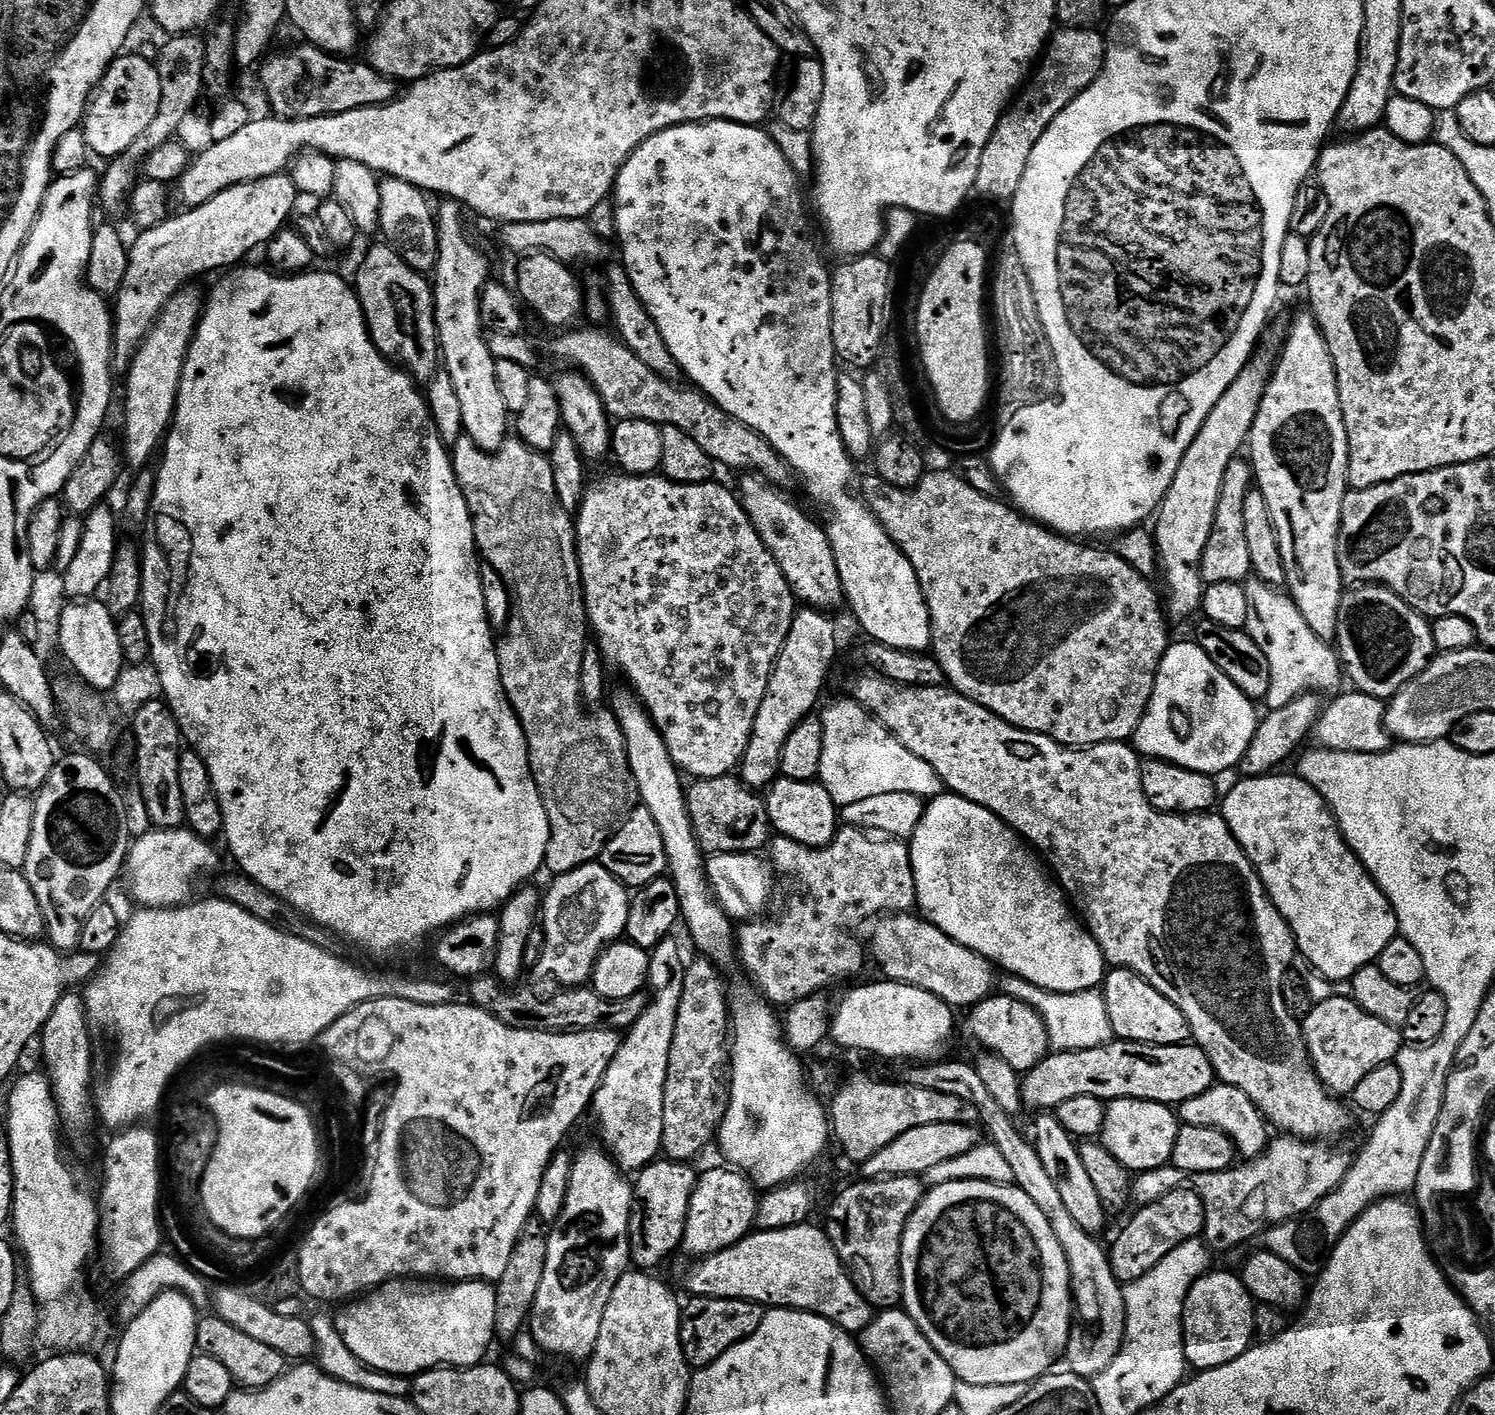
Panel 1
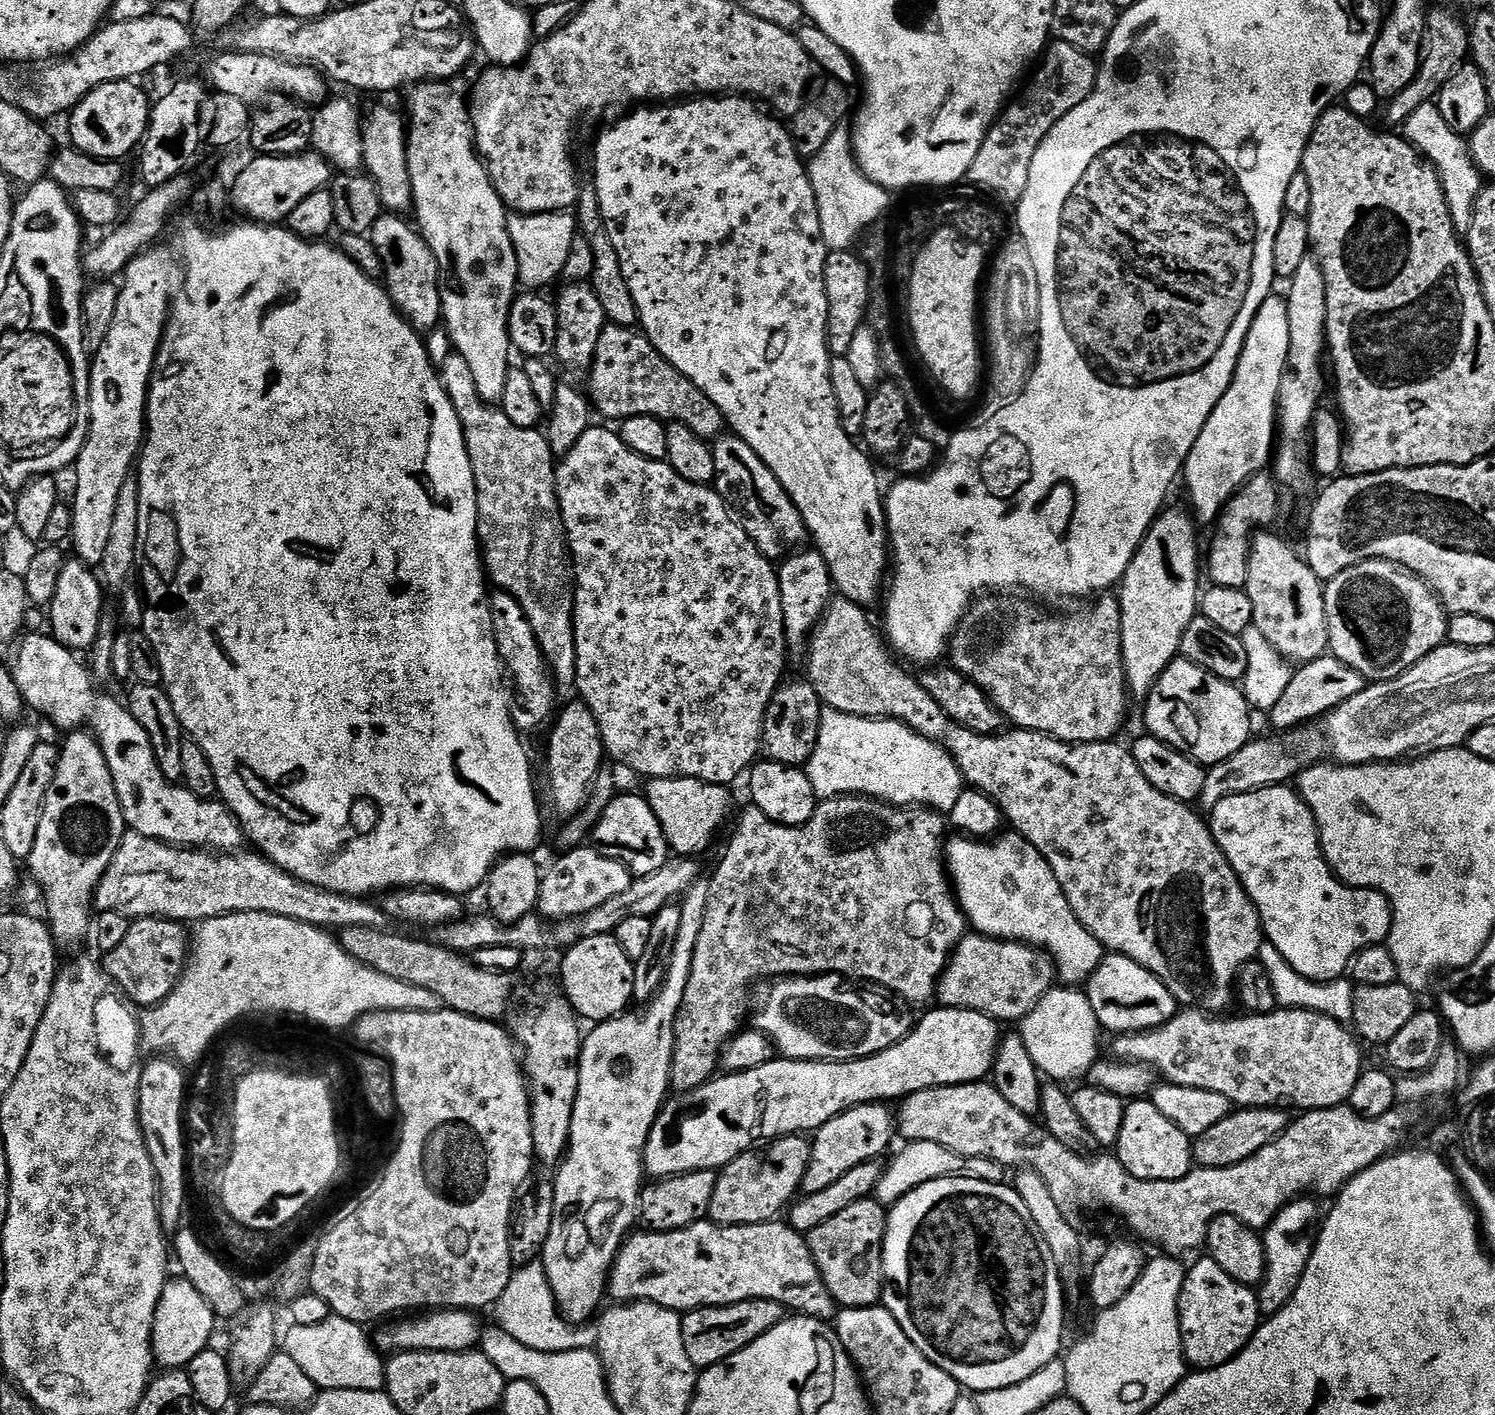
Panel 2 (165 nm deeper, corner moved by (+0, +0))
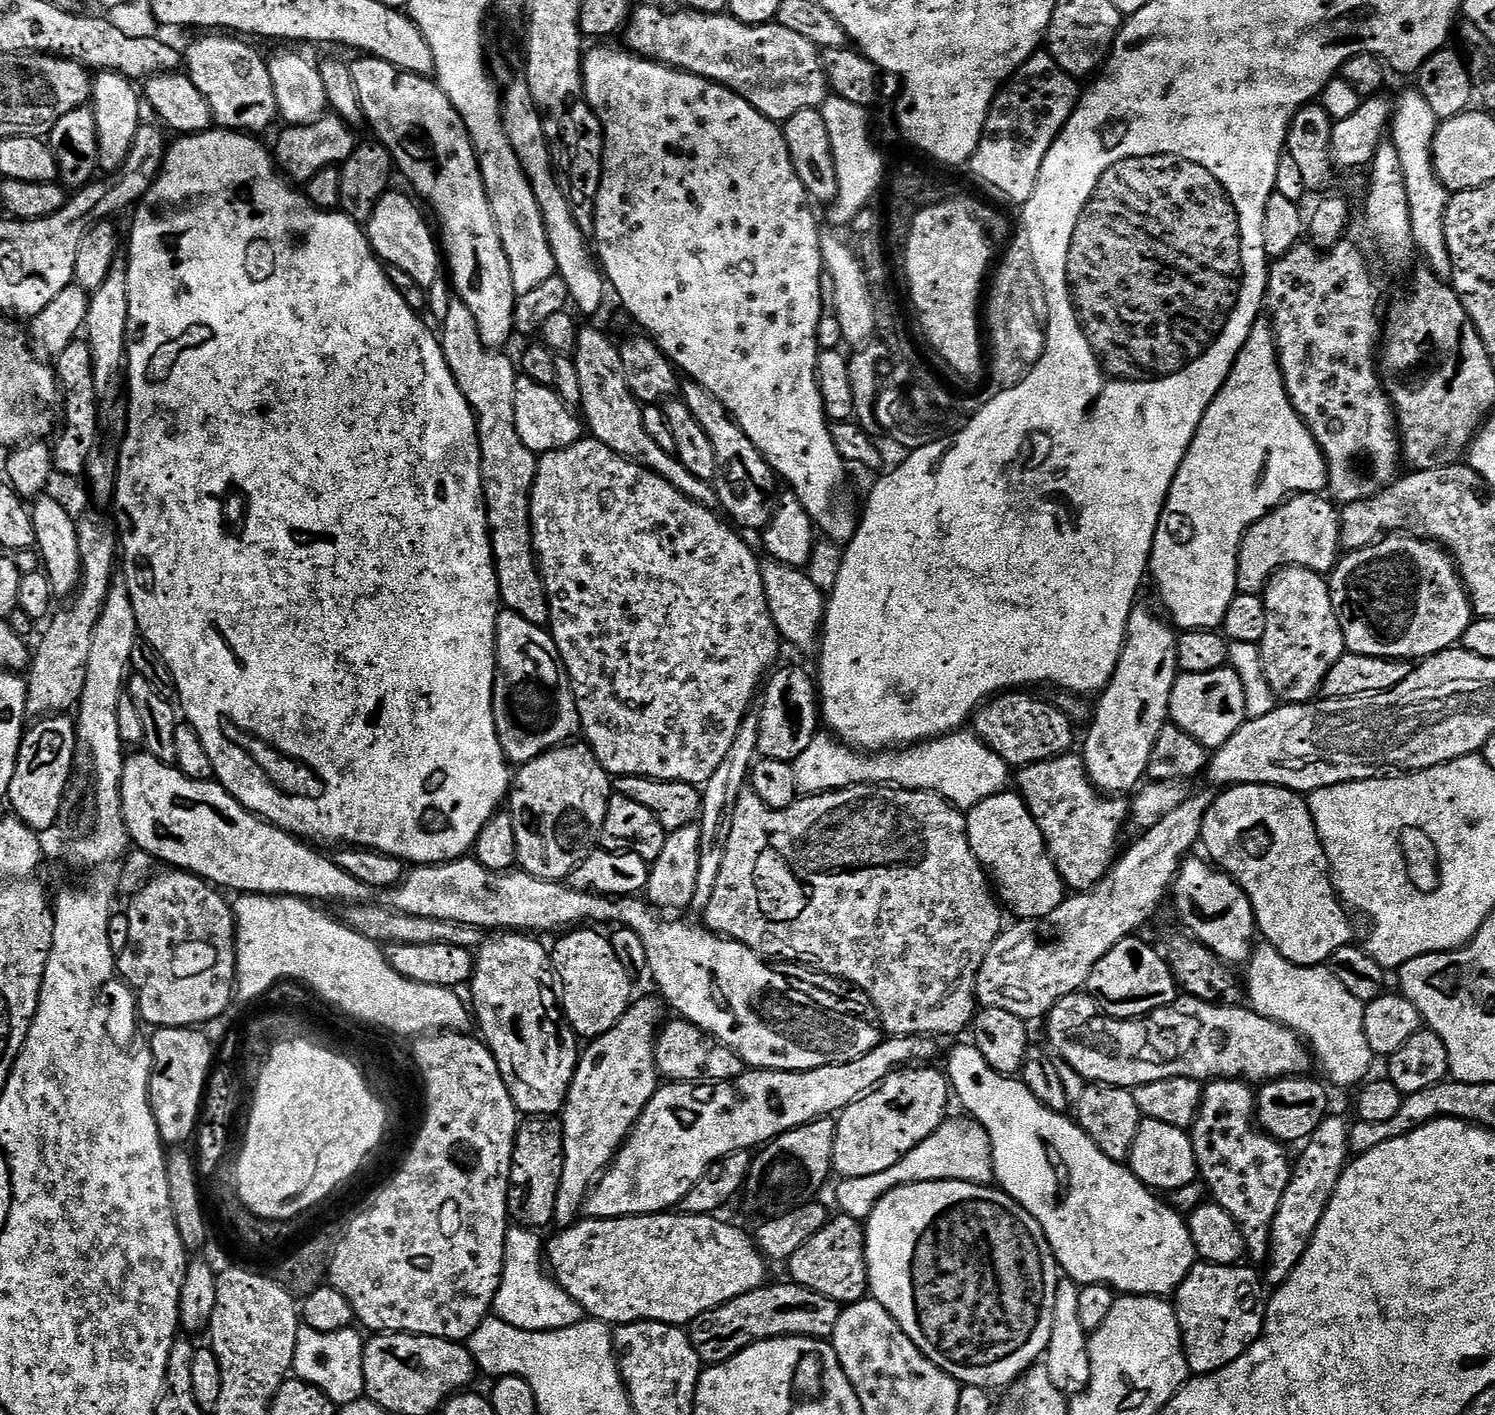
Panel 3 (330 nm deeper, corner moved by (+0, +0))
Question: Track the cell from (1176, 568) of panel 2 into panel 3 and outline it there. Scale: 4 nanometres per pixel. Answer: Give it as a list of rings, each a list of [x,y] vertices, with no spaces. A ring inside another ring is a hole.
[[[1143,606],[1132,609],[1118,666],[1112,681],[1099,697],[1100,705],[1097,708],[1095,705],[1087,725],[1088,737],[1082,749],[1084,765],[1092,785],[1104,794],[1132,794],[1141,787],[1148,775],[1154,742],[1158,742],[1162,726],[1170,720],[1170,694],[1178,675],[1177,633],[1173,625],[1163,615],[1160,616],[1155,616]]]

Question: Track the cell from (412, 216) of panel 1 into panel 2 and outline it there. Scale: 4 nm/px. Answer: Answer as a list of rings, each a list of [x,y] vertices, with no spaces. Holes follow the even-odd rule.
[[[372,108],[368,117],[363,117],[360,133],[364,155],[363,167],[376,183],[381,205],[392,214],[408,214],[413,211],[405,128],[401,113],[399,116],[388,108]]]

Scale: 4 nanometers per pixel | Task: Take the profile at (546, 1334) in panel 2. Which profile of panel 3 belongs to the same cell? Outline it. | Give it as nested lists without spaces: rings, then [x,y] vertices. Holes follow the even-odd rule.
[[[517,1224],[509,1227],[503,1248],[503,1274],[500,1277],[499,1292],[493,1300],[493,1313],[500,1320],[508,1322],[518,1329],[534,1330],[535,1332],[566,1329],[568,1326],[583,1323],[586,1316],[584,1308],[576,1299],[570,1297],[551,1275],[546,1273],[546,1246],[540,1236],[541,1233],[535,1229],[523,1228]]]

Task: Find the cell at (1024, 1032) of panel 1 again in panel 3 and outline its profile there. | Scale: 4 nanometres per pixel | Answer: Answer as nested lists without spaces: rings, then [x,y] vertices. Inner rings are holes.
[[[894,1036],[891,1038],[881,1039],[880,1044],[874,1050],[870,1050],[870,1054],[866,1054],[862,1058],[858,1058],[854,1062],[846,1062],[845,1064],[831,1064],[830,1066],[822,1066],[814,1070],[806,1070],[805,1072],[774,1072],[771,1070],[746,1070],[738,1077],[737,1080],[722,1080],[716,1082],[668,1082],[663,1086],[657,1087],[656,1093],[652,1095],[652,1100],[644,1108],[644,1112],[636,1120],[636,1124],[632,1127],[632,1132],[628,1135],[628,1139],[624,1141],[620,1151],[616,1153],[615,1160],[608,1165],[608,1171],[596,1181],[596,1187],[588,1194],[586,1201],[586,1212],[593,1220],[617,1220],[623,1216],[654,1216],[662,1212],[675,1209],[683,1205],[686,1194],[690,1194],[690,1190],[698,1182],[698,1178],[702,1178],[702,1174],[706,1174],[706,1170],[716,1160],[721,1160],[724,1156],[731,1156],[733,1152],[747,1152],[749,1150],[759,1149],[761,1146],[773,1141],[777,1136],[781,1136],[784,1132],[789,1132],[795,1128],[800,1128],[804,1124],[808,1124],[811,1120],[819,1120],[821,1118],[831,1117],[833,1114],[839,1114],[844,1109],[849,1108],[855,1100],[861,1100],[869,1092],[879,1088],[880,1083],[887,1078],[892,1072],[903,1069],[905,1066],[911,1065],[913,1062],[932,1062],[936,1056],[937,1041],[930,1036]]]

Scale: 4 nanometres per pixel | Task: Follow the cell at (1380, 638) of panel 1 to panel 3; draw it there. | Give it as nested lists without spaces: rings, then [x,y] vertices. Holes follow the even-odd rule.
[[[1389,534],[1377,540],[1376,543],[1369,544],[1367,548],[1358,548],[1349,551],[1337,563],[1336,567],[1332,569],[1330,579],[1328,580],[1328,589],[1332,595],[1334,614],[1342,626],[1342,638],[1344,639],[1345,649],[1354,654],[1362,654],[1363,656],[1377,656],[1378,658],[1386,658],[1387,660],[1419,662],[1426,656],[1433,656],[1439,652],[1444,652],[1448,648],[1459,645],[1463,641],[1466,630],[1472,625],[1474,619],[1472,602],[1468,598],[1468,589],[1464,587],[1464,581],[1460,579],[1460,573],[1456,571],[1452,557],[1439,544],[1422,540],[1419,536]]]

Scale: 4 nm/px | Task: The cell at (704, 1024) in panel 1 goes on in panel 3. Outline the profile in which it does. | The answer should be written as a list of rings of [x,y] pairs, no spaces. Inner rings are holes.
[[[855,784],[849,788],[838,788],[834,792],[822,792],[819,794],[808,794],[797,799],[796,803],[788,808],[771,808],[758,798],[758,794],[746,786],[742,794],[738,794],[738,806],[734,810],[734,827],[730,830],[730,842],[726,846],[726,859],[722,862],[722,871],[718,873],[718,883],[714,885],[714,898],[710,898],[710,906],[702,913],[703,927],[709,932],[717,933],[727,939],[736,940],[740,944],[745,944],[752,952],[761,958],[772,958],[768,956],[781,956],[784,960],[797,960],[800,964],[813,964],[820,972],[825,972],[828,976],[837,976],[840,980],[845,980],[848,984],[853,984],[856,988],[861,988],[866,995],[872,999],[872,1004],[876,1007],[875,1015],[882,1025],[883,1031],[889,1037],[894,1036],[930,1036],[941,1038],[940,1036],[956,1036],[960,1031],[967,1029],[971,1025],[973,1016],[978,1011],[978,1001],[976,998],[976,983],[978,974],[982,970],[982,964],[986,962],[986,954],[994,946],[994,942],[999,938],[1006,921],[1000,917],[1002,904],[990,883],[990,877],[978,862],[974,850],[970,850],[970,838],[968,837],[968,818],[961,809],[954,807],[949,800],[941,798],[937,792],[911,792],[909,788],[897,788],[895,786],[881,786],[879,784]]]

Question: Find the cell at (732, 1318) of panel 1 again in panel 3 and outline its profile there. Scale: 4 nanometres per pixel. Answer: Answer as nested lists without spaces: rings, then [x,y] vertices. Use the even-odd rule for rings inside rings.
[[[768,1282],[763,1288],[755,1288],[753,1292],[747,1292],[722,1306],[703,1312],[700,1317],[692,1321],[687,1333],[700,1361],[711,1366],[726,1362],[751,1344],[773,1340],[779,1336],[809,1336],[815,1340],[828,1340],[834,1334],[834,1326],[838,1326],[841,1311],[842,1305],[834,1302],[834,1298],[826,1298],[826,1294],[818,1294],[812,1288],[803,1288],[800,1284],[791,1282],[785,1284]]]

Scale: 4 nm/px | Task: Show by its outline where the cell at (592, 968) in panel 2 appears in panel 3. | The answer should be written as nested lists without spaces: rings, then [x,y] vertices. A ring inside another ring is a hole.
[[[584,926],[561,935],[564,937],[557,942],[556,949],[551,949],[550,955],[564,1017],[576,1031],[577,1037],[584,1039],[585,1036],[585,1041],[591,1042],[613,1028],[634,1003],[634,980],[629,976],[626,966],[618,962],[611,939],[588,928],[591,927]]]

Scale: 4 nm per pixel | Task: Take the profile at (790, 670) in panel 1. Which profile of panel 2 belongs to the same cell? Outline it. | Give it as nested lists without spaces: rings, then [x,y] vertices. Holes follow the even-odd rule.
[[[815,550],[809,552],[793,551],[783,557],[776,568],[778,586],[782,594],[782,614],[784,615],[784,637],[788,639],[791,655],[803,657],[812,639],[812,631],[820,623],[820,617],[828,610],[834,599],[834,585],[830,566],[826,566],[826,558]]]

